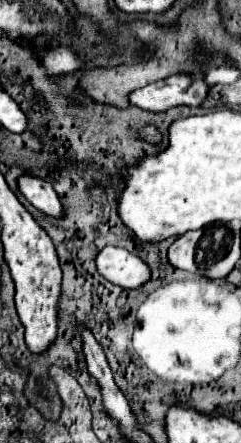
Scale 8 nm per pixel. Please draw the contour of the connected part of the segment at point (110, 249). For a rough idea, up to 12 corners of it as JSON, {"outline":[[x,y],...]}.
{"outline":[[107,245],[95,267],[103,279],[135,289],[149,265],[127,249]]}

